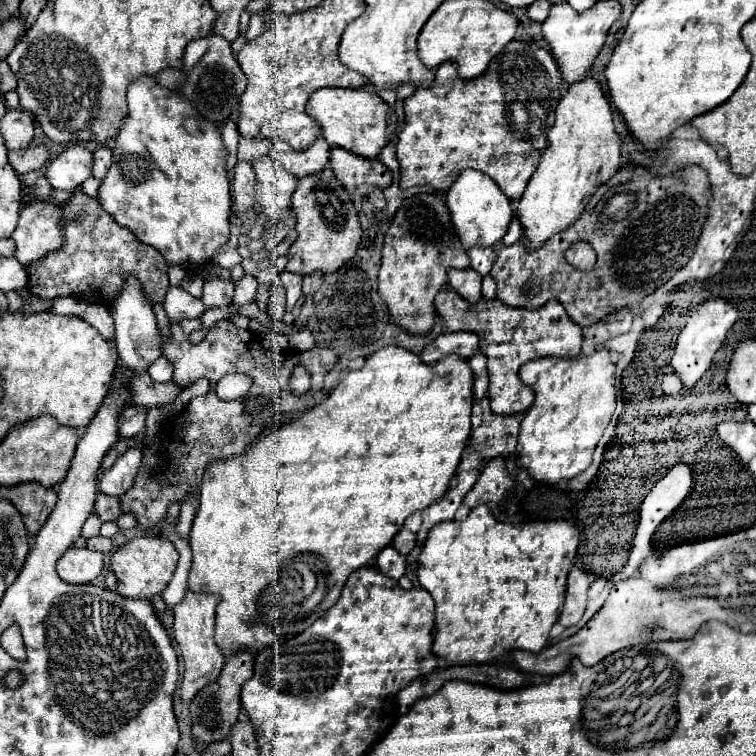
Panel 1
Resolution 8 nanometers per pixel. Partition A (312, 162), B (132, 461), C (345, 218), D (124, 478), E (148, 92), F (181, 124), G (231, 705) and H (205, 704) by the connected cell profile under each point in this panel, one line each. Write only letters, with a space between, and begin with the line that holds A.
A
B D
C
E F
G H

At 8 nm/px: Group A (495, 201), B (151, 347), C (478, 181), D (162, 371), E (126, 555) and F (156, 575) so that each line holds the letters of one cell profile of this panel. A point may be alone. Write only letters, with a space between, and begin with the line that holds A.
A C
B
D
E F

